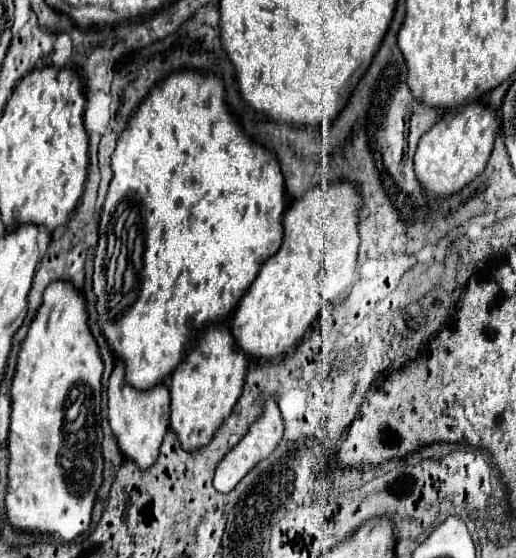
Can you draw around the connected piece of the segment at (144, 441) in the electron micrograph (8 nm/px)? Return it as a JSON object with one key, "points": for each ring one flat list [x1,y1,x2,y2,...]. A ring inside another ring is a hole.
{"points":[[116,360,108,382,108,420,120,452,134,460,140,470,146,470,156,462,162,438,170,428,170,392,164,384,152,390,134,390,124,382,124,364]]}

